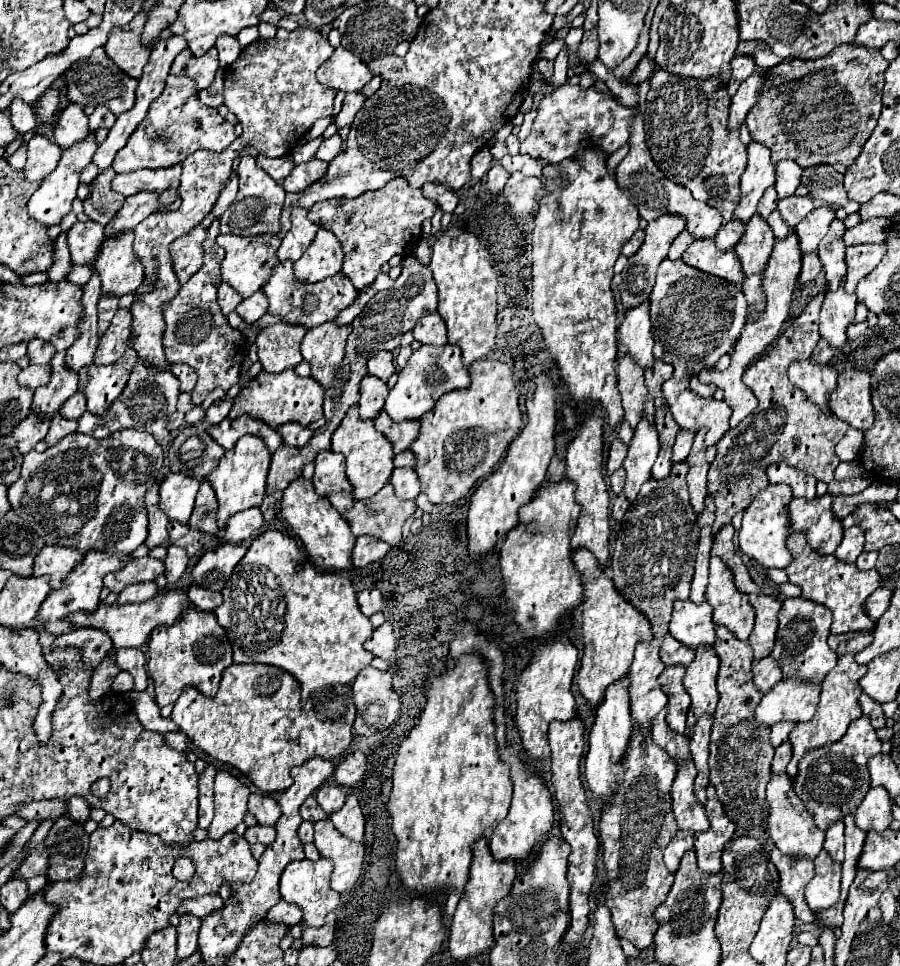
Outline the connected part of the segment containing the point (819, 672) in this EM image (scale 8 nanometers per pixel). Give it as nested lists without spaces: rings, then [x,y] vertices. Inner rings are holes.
[[[786,598],[782,602],[778,620],[780,626],[776,632],[776,646],[772,648],[770,658],[774,658],[780,666],[784,680],[806,680],[812,684],[820,684],[838,660],[836,652],[832,652],[826,644],[832,624],[830,610],[806,598]]]

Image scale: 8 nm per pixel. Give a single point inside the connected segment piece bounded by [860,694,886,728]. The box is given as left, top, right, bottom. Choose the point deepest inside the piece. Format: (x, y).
(870, 707)

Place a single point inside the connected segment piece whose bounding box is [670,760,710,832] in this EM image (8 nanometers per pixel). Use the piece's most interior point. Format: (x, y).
(689, 814)

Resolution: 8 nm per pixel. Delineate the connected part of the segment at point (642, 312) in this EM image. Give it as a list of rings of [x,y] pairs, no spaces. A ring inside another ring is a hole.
[[[648,302],[626,312],[622,326],[618,328],[618,342],[626,350],[620,356],[632,356],[634,362],[642,366],[642,370],[652,368],[652,346],[654,338],[650,334],[650,318],[648,318]]]

